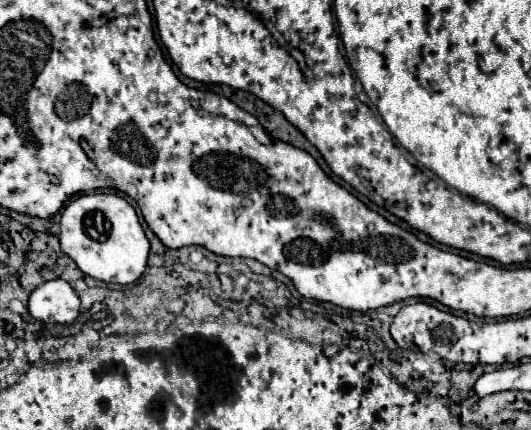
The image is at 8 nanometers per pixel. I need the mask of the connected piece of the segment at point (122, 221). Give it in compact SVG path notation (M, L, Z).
M84 194L72 200L60 220L60 246L76 266L86 274L106 284L136 282L148 260L150 242L138 222L136 210L118 194Z

